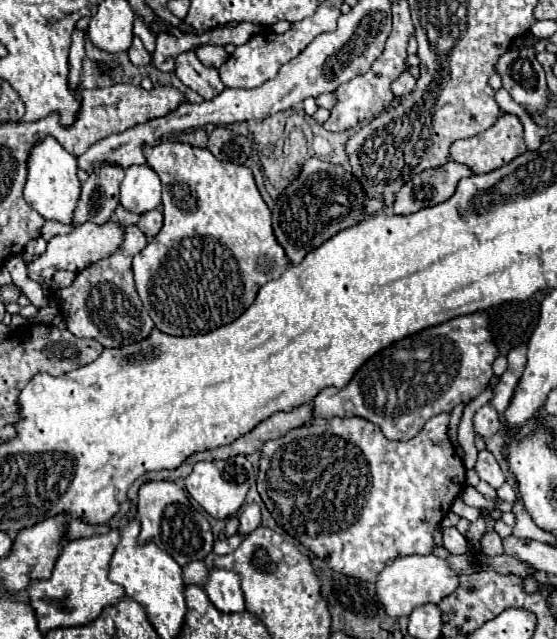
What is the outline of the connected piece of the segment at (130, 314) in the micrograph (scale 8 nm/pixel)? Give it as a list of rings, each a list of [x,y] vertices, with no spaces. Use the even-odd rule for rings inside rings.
[[[127,226],[125,242],[113,256],[77,272],[71,286],[57,288],[51,294],[53,298],[59,298],[59,312],[65,318],[69,332],[79,338],[93,338],[105,348],[121,348],[125,344],[133,344],[149,336],[155,324],[137,296],[131,270],[133,256],[141,252],[145,244],[145,234],[137,226]]]

